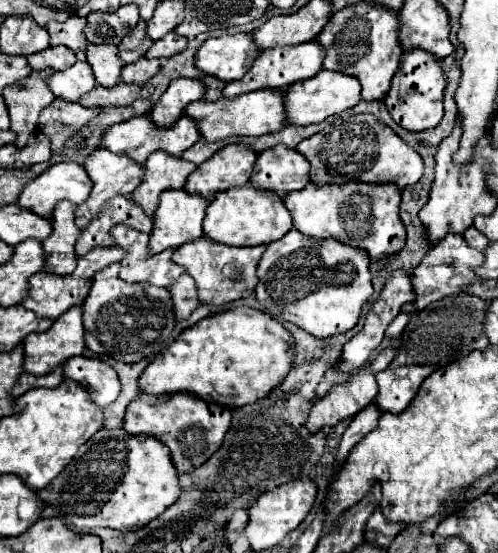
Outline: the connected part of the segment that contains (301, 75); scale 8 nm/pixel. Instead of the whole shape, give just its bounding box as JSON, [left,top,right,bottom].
[222,41,324,97]

